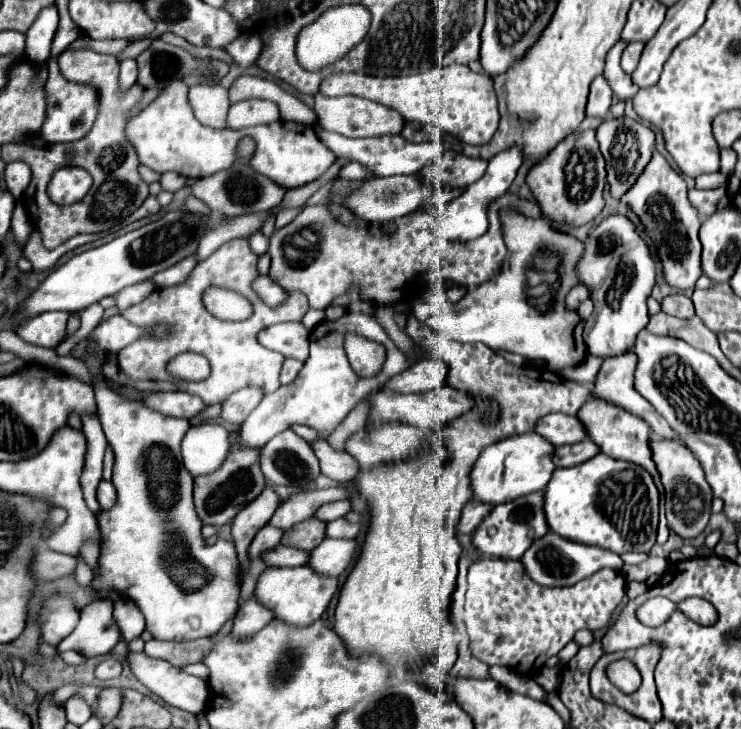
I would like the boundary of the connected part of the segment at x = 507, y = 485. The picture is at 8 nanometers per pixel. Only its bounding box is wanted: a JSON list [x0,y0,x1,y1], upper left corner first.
[471,434,557,504]

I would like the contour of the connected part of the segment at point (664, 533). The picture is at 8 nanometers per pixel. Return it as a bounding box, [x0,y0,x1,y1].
[577,396,670,544]

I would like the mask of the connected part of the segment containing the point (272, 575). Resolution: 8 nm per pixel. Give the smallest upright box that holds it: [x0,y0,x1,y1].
[255,566,337,626]

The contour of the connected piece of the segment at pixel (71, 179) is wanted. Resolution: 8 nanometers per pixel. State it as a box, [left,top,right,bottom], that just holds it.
[49,168,91,204]

